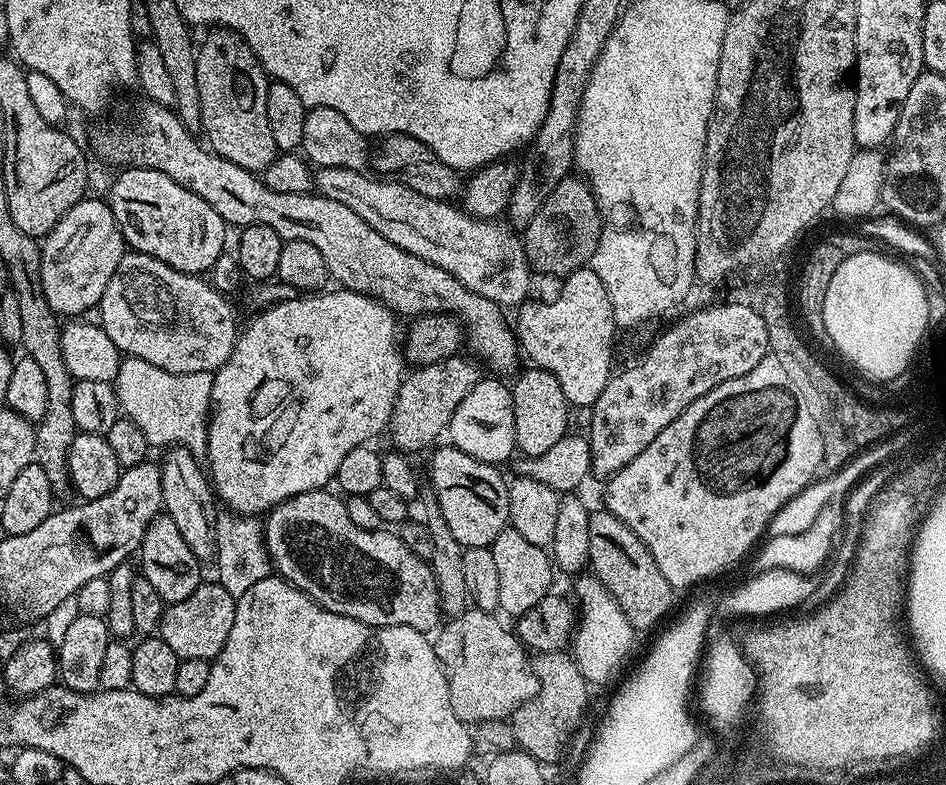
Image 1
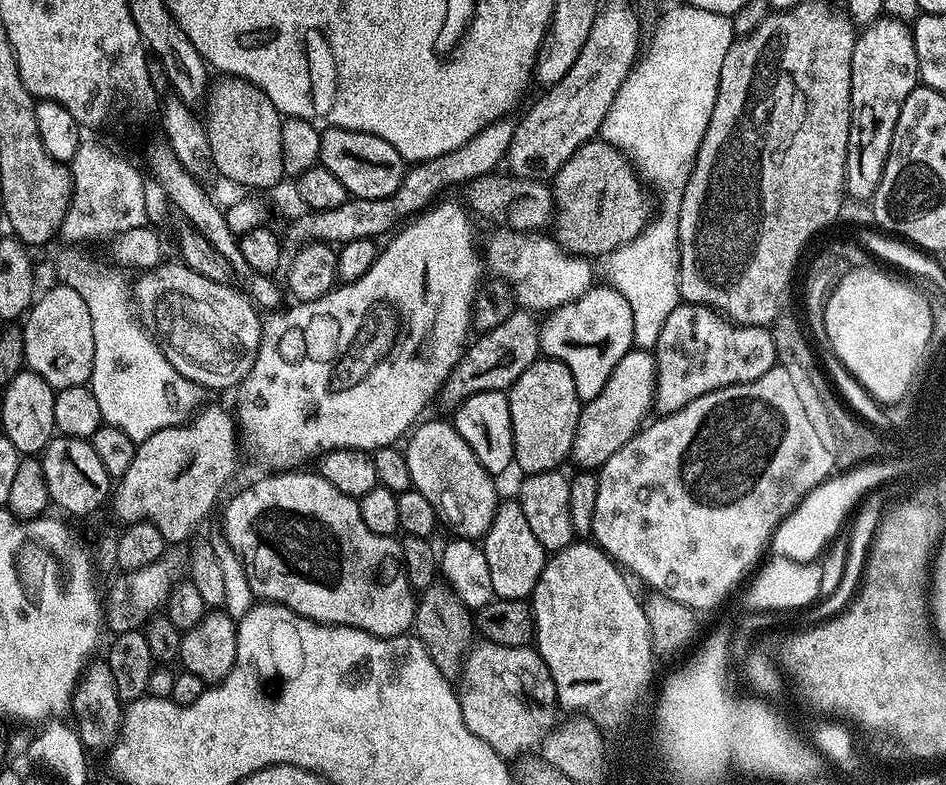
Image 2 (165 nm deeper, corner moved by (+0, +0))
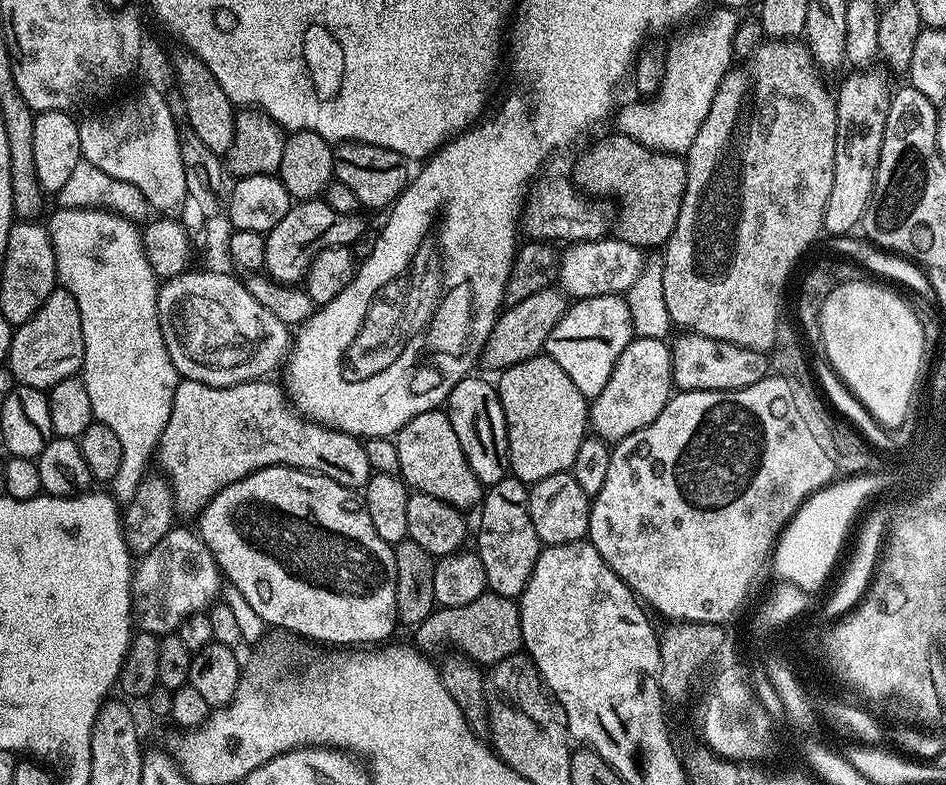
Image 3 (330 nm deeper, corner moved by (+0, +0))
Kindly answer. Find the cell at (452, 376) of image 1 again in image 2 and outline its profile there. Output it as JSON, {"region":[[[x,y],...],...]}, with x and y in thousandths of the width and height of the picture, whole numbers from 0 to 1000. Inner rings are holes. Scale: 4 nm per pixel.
{"region":[[[543,395],[526,415],[522,415],[522,420],[504,427],[492,442],[489,454],[465,492],[463,515],[465,512],[467,518],[481,522],[488,511],[501,502],[533,499],[540,494],[541,488],[571,452],[571,420],[568,404],[558,395]]]}

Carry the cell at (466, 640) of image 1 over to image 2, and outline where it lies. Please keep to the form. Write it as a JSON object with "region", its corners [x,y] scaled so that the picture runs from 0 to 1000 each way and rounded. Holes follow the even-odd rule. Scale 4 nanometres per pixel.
{"region":[[[504,819],[490,838],[484,885],[497,935],[505,935],[514,950],[534,966],[561,959],[566,954],[562,952],[568,952],[590,921],[588,870],[577,843],[562,823],[536,825]]]}

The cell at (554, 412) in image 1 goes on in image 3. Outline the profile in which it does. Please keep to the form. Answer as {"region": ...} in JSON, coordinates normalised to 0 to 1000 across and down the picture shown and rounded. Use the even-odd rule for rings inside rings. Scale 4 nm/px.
{"region":[[[578,451],[562,454],[532,470],[527,475],[529,485],[523,485],[524,501],[531,512],[531,527],[535,532],[537,549],[537,594],[540,605],[547,606],[553,617],[559,619],[568,617],[573,609],[581,609],[581,604],[604,601],[607,583],[611,583],[611,568],[615,568],[619,552],[624,545],[624,515],[603,487],[603,476],[586,461],[586,456]]]}

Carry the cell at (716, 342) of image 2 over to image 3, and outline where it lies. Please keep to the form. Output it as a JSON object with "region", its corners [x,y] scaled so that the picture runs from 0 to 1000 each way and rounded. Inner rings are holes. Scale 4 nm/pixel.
{"region":[[[733,423],[719,425],[715,434],[709,434],[708,442],[710,445],[710,488],[721,499],[784,497],[789,492],[797,492],[797,487],[808,483],[814,474],[814,466],[805,451],[798,450],[791,443],[784,443],[779,438],[739,428]]]}

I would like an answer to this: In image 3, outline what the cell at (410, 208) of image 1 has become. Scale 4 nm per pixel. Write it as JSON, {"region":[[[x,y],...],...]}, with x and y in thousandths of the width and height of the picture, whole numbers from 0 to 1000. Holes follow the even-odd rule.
{"region":[[[651,301],[605,308],[597,316],[600,317],[594,321],[594,367],[601,378],[609,382],[662,375],[681,348],[683,326],[680,317]]]}

